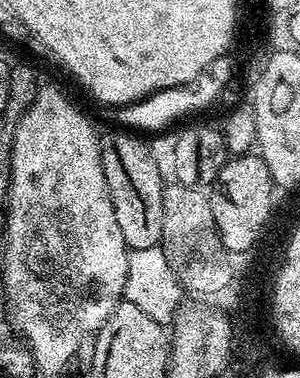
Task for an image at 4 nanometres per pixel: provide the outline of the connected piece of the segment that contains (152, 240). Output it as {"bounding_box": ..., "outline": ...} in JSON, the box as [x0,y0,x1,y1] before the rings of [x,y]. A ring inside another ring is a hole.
{"bounding_box":[100,130,164,250],"outline":[[[124,130],[110,132],[101,137],[100,155],[122,240],[129,250],[154,248],[160,243],[162,230],[164,180],[160,168],[147,146],[138,139],[141,137]]]}

